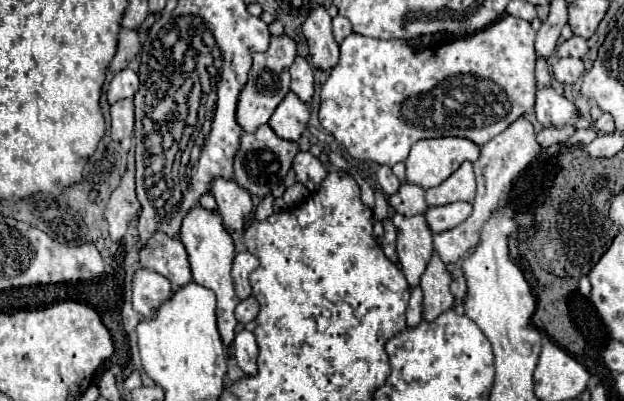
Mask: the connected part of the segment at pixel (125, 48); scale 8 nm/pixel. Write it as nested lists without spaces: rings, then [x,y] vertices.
[[[122,29],[118,35],[118,51],[116,57],[110,63],[110,71],[122,71],[128,67],[128,63],[140,53],[140,39],[138,31],[132,29]]]

